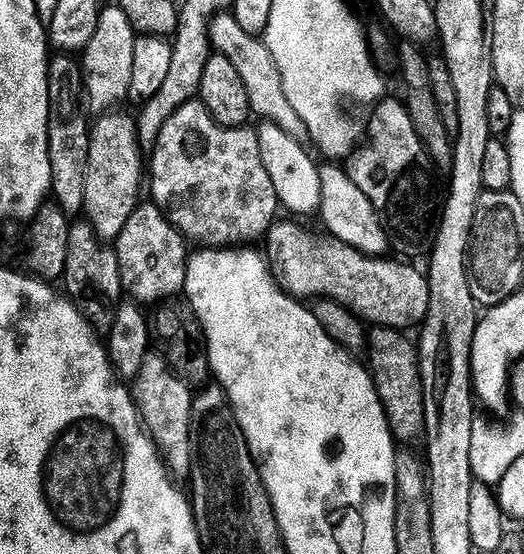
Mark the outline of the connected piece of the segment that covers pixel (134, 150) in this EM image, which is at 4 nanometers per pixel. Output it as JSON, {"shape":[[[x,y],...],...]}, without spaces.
{"shape":[[[117,115],[115,117],[103,117],[92,124],[89,163],[86,167],[85,203],[83,204],[84,216],[91,222],[100,238],[111,243],[119,237],[125,229],[125,224],[132,217],[141,203],[139,195],[141,185],[145,183],[145,155],[141,153],[139,145],[141,131],[138,122],[133,116]]]}

